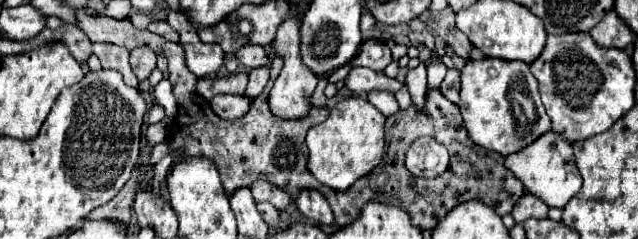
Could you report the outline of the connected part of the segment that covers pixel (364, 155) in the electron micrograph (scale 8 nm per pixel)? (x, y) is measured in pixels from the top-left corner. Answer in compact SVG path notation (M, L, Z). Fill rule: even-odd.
M358 96L342 100L322 124L310 128L306 134L308 170L320 184L332 190L348 190L358 178L372 172L382 160L384 122L386 118L368 100Z

